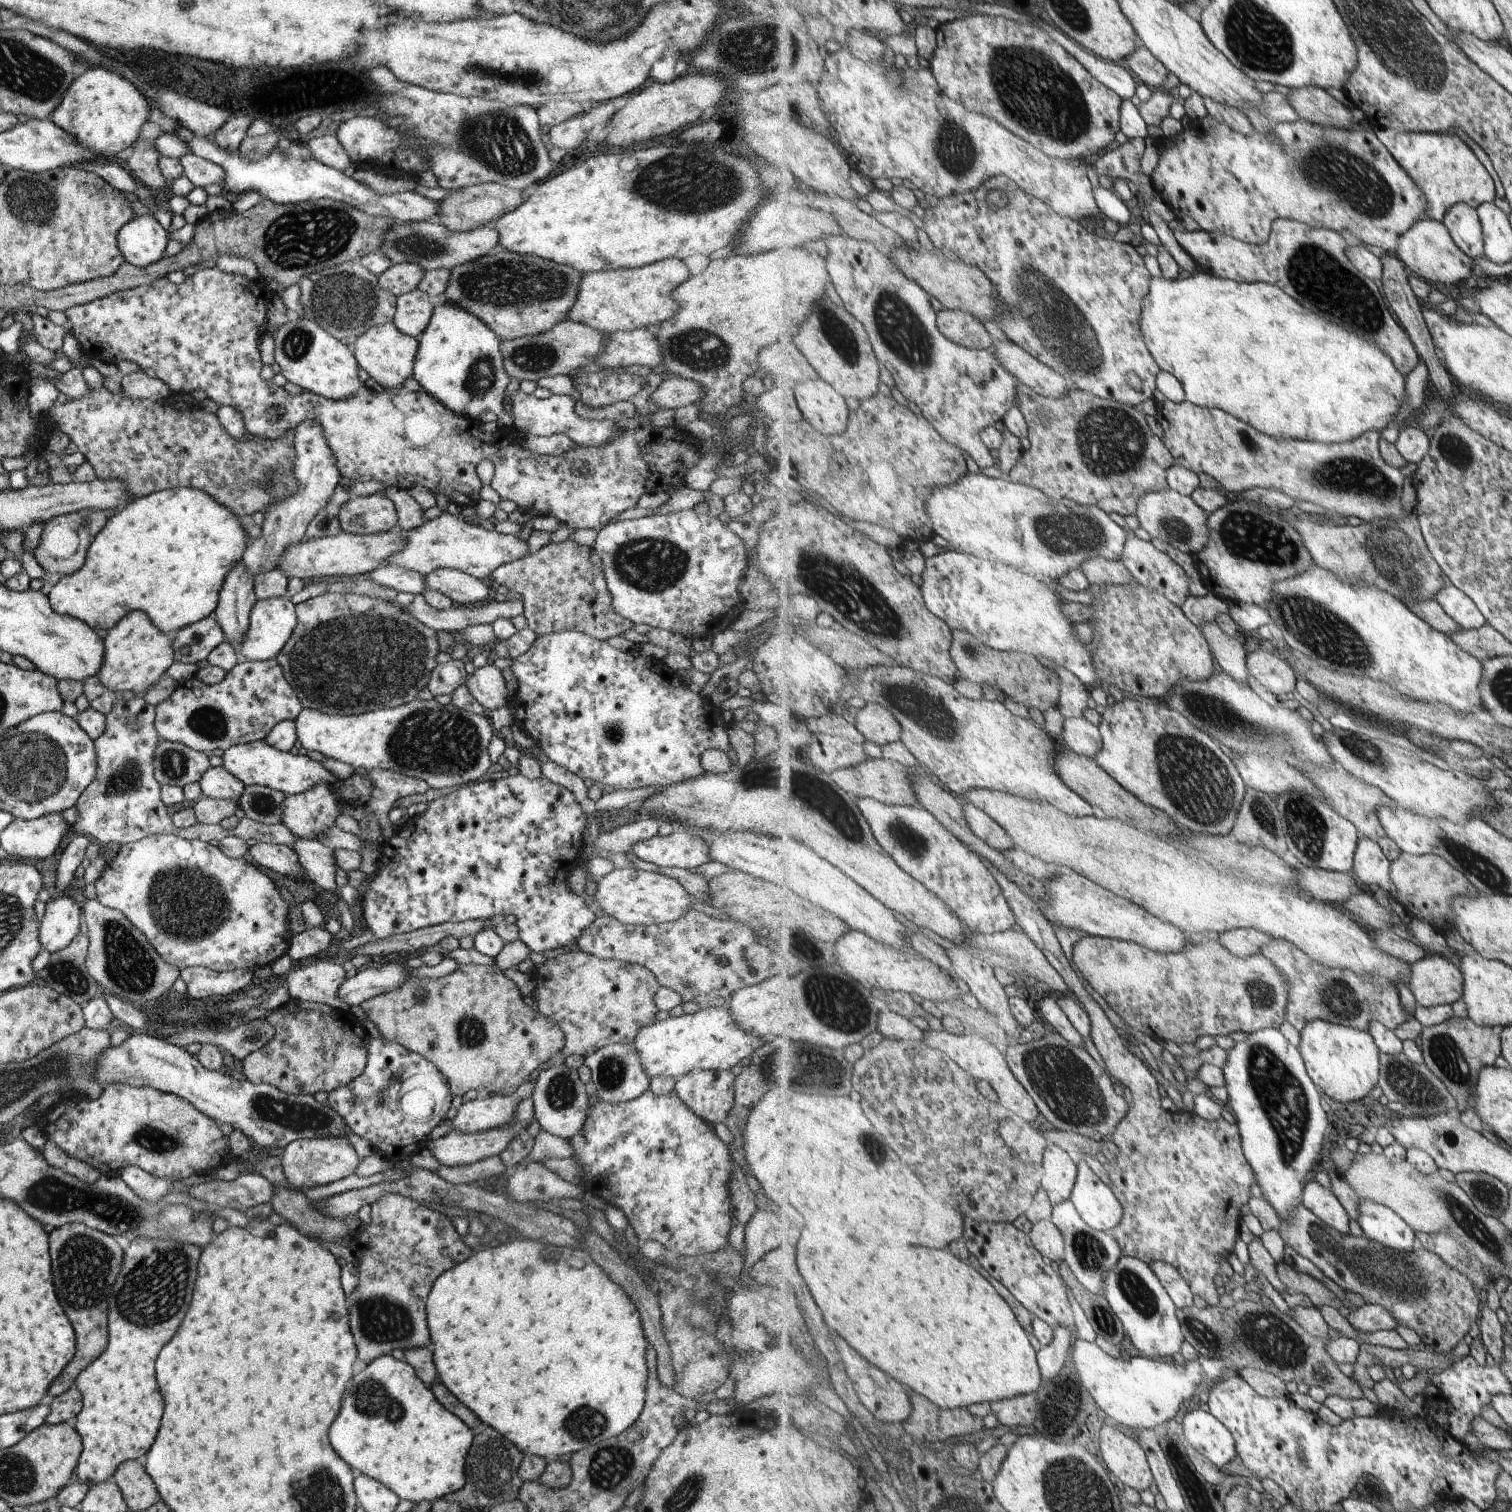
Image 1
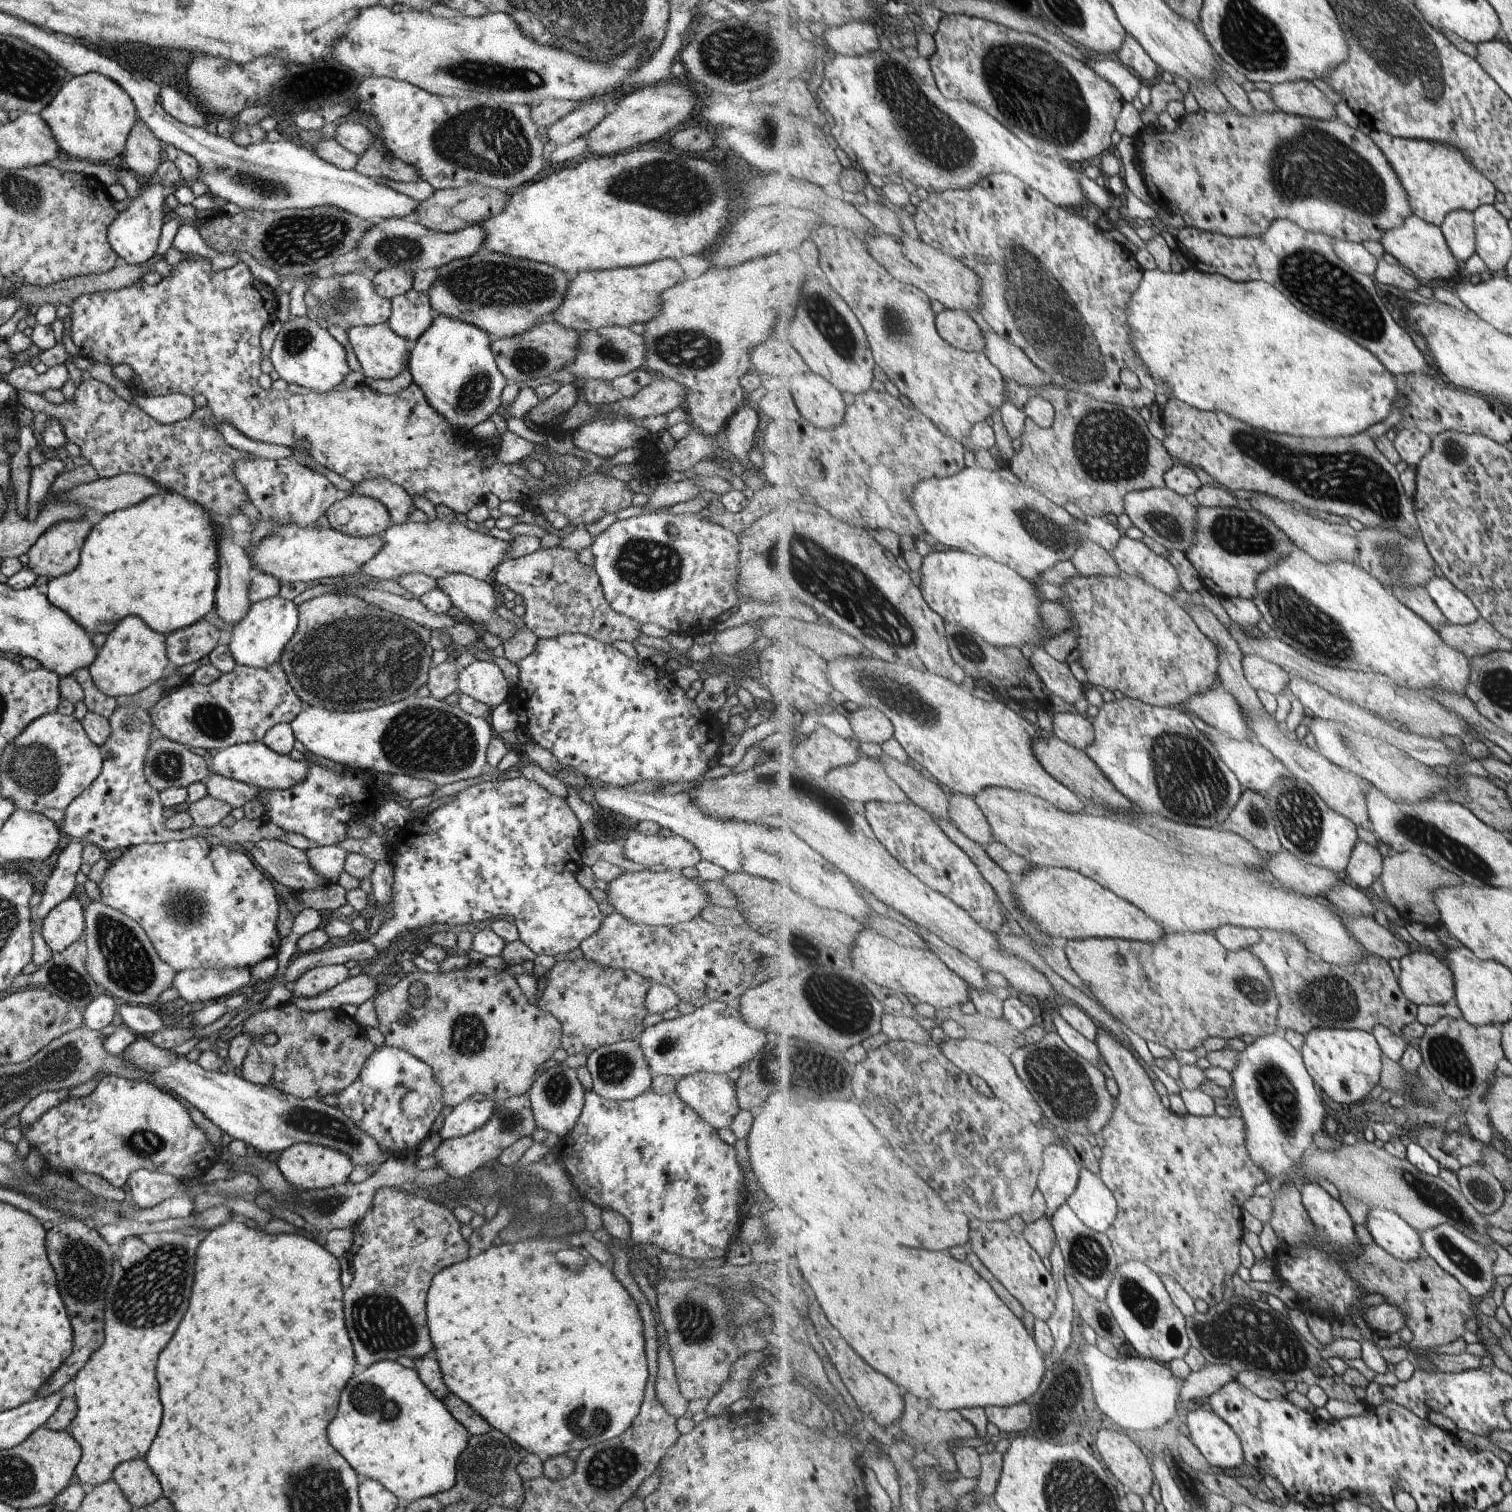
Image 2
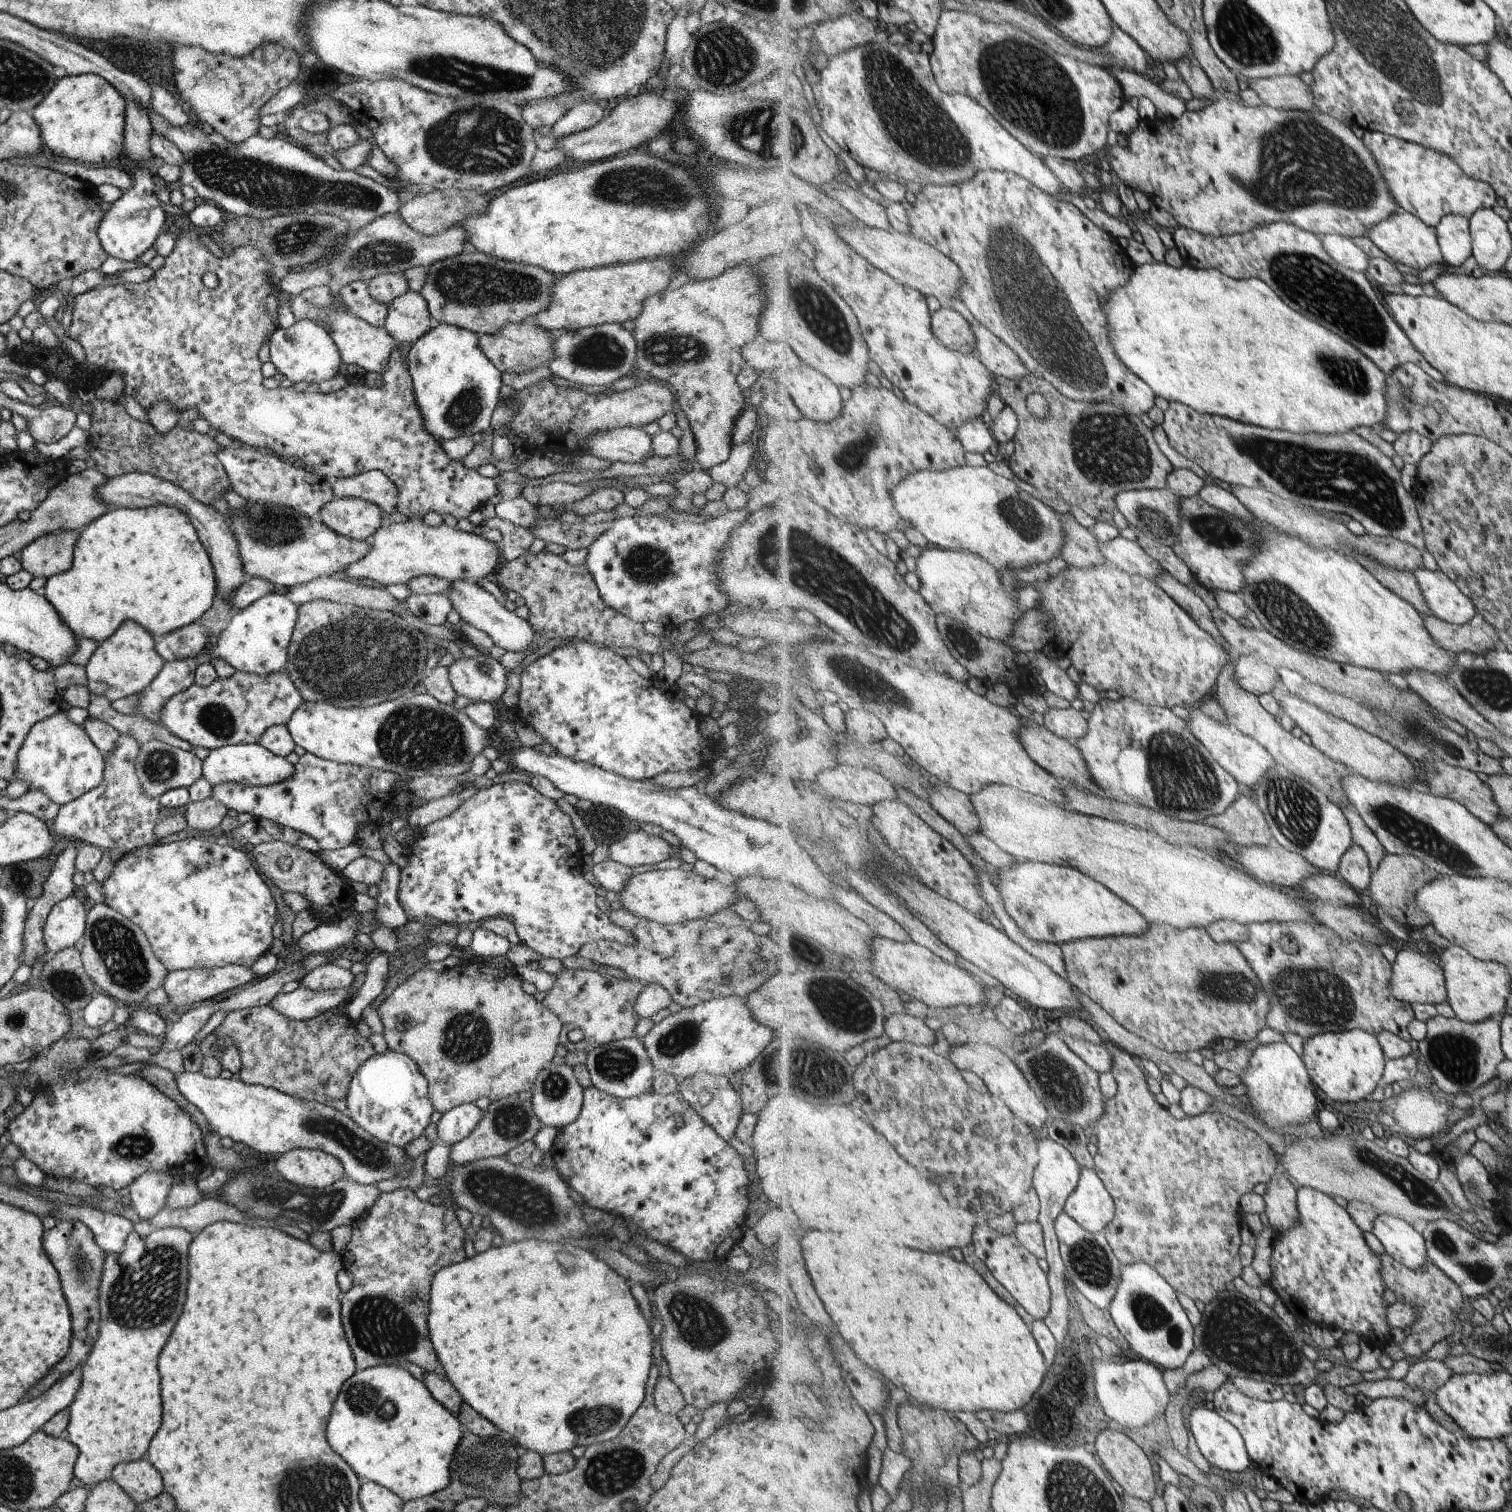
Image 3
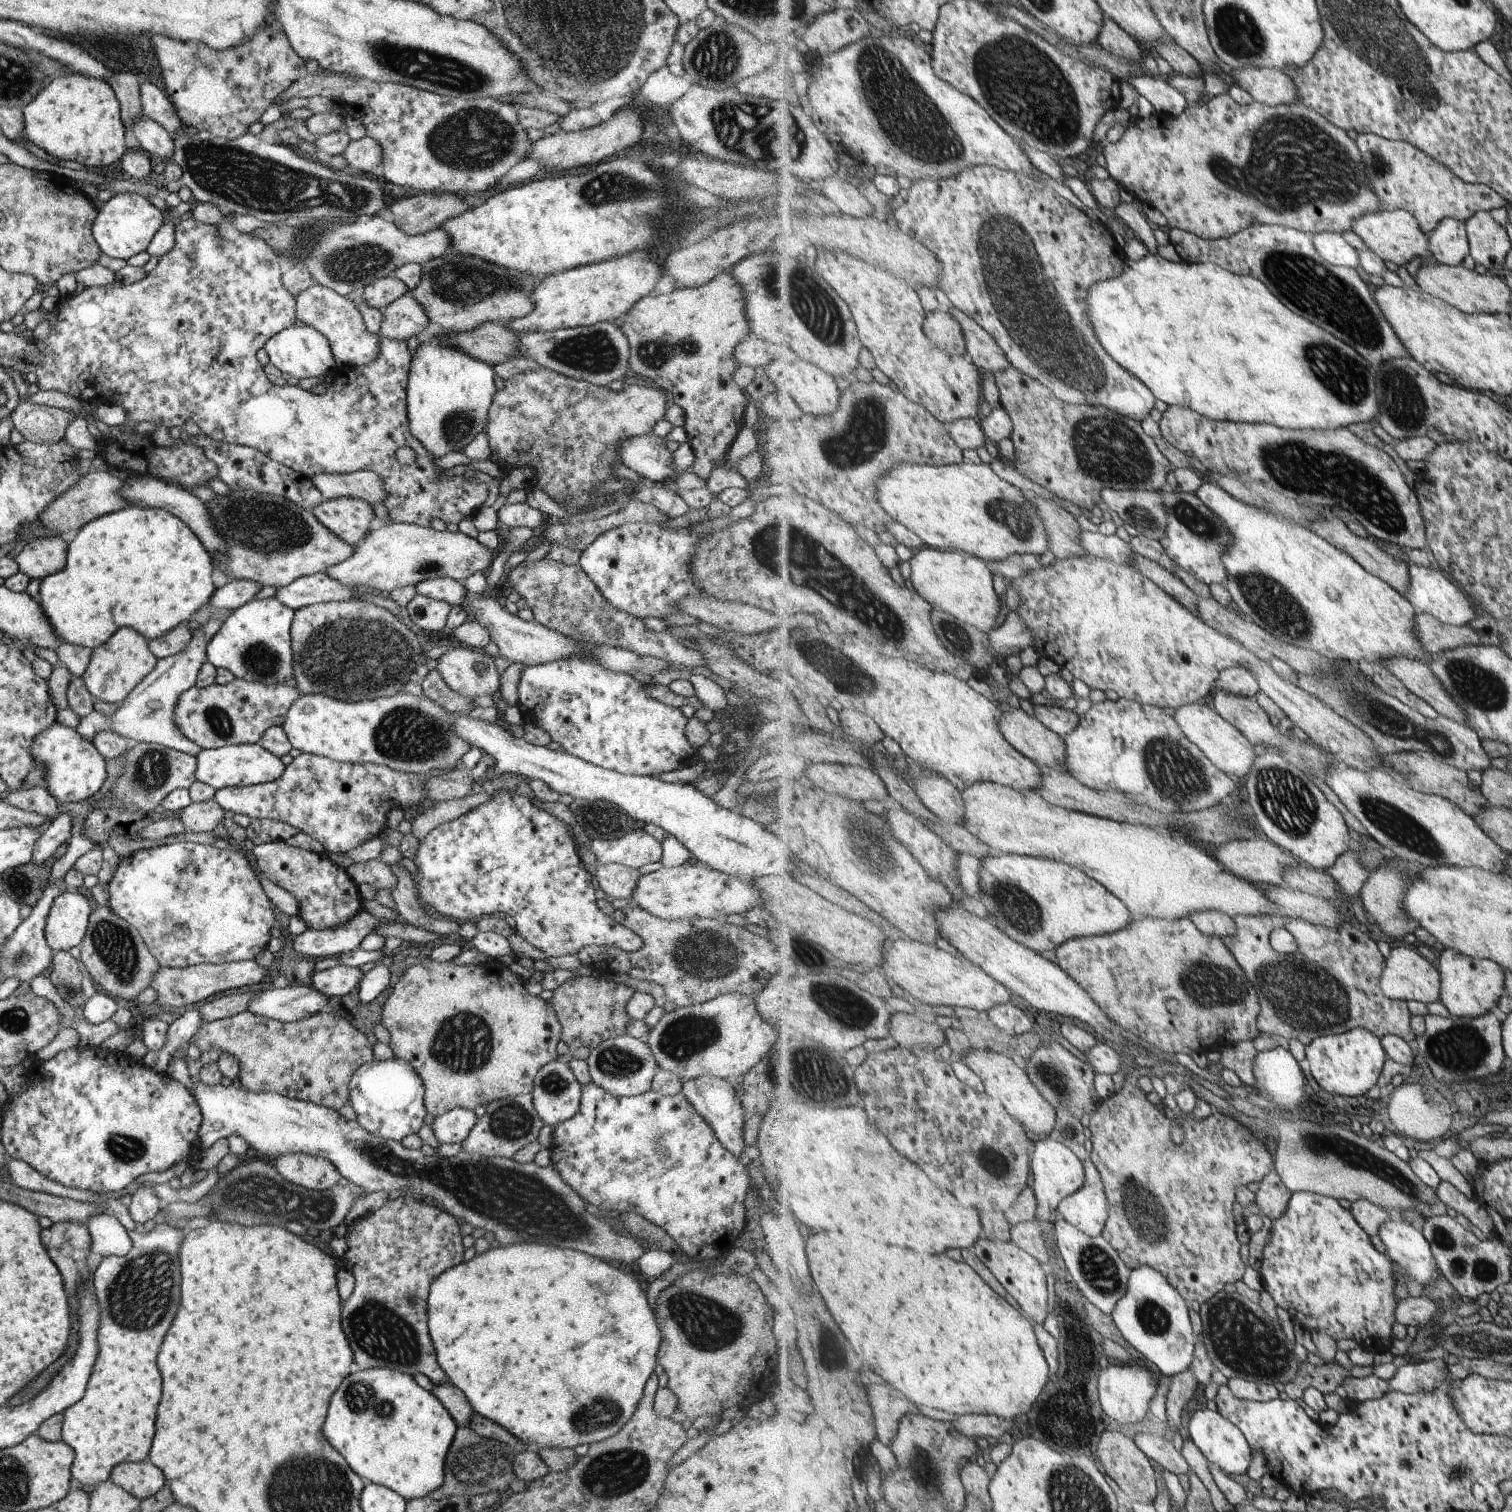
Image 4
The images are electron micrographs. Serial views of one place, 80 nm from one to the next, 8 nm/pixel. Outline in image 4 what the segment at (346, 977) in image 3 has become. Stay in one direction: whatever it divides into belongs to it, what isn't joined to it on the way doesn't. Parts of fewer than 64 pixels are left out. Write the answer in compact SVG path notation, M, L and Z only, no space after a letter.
M336 965L332 968L312 972L310 986L325 996L342 997L357 986L362 973L357 967Z

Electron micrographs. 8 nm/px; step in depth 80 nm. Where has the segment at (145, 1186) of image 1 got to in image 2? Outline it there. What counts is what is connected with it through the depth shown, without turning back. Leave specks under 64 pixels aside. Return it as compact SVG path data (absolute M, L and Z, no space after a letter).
M137 1169L128 1174L125 1192L138 1208L151 1208L180 1189L181 1180L170 1174Z

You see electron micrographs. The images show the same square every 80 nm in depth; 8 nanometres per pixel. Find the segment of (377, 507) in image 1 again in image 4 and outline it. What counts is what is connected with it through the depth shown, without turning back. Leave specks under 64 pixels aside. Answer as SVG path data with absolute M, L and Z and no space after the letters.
M355 497L323 500L312 510L312 515L330 533L350 545L362 540L375 517L369 503Z

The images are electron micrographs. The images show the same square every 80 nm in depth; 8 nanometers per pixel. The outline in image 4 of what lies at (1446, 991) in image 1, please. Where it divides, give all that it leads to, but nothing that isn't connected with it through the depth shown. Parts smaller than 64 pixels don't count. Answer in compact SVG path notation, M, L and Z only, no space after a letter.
M1406 944L1391 950L1381 977L1383 992L1401 1001L1439 1002L1442 998L1442 974L1431 963L1431 958L1420 946Z

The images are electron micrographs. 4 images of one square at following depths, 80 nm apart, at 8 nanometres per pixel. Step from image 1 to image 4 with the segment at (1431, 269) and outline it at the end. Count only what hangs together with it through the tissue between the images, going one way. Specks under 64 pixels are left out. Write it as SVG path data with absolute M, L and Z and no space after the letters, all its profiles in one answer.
M1383 209L1374 215L1366 215L1354 223L1353 232L1367 244L1371 251L1381 255L1383 260L1393 262L1400 267L1409 264L1413 258L1420 257L1423 260L1433 256L1430 235L1422 229L1418 218L1405 209L1392 211Z

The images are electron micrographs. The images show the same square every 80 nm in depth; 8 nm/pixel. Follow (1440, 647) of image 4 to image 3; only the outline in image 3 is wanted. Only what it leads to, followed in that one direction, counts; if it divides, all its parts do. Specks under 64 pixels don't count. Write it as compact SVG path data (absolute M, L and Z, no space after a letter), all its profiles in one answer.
M1481 613L1464 625L1431 615L1423 618L1432 637L1453 656L1466 652L1482 655L1487 651L1505 648L1494 626Z

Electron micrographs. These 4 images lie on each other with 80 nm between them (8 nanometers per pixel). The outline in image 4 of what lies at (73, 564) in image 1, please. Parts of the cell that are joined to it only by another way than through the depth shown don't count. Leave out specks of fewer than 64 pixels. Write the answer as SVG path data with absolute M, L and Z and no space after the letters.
M59 535L27 540L14 558L18 570L30 579L42 579L63 570L66 563L67 545Z

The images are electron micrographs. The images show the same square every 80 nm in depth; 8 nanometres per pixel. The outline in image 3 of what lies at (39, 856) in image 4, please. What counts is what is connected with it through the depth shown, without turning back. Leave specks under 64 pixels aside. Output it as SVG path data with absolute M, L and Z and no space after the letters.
M127 733L119 735L110 753L104 757L104 769L102 779L94 789L84 792L81 796L62 804L53 819L50 833L54 842L59 838L67 838L72 841L79 841L79 844L93 844L102 852L107 852L111 848L123 848L123 850L133 850L143 845L155 844L158 836L154 833L154 826L160 821L158 799L150 797L141 786L135 774L135 757L138 755L141 744L137 738Z

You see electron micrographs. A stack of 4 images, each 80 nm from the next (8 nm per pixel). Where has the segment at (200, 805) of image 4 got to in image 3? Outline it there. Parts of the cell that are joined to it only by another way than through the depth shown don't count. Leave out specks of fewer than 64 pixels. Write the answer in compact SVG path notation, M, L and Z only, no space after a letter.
M209 796L200 801L187 803L182 815L189 828L205 832L205 830L211 830L219 825L225 812L227 812L226 806Z

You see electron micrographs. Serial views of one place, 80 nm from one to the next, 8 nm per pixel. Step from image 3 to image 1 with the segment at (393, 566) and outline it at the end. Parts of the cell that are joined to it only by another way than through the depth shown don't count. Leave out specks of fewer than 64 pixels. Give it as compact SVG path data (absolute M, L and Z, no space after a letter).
M446 511L410 531L399 530L399 534L404 540L404 546L386 559L384 564L391 563L420 575L438 568L452 568L481 581L489 577L498 566L531 554L526 539L519 539L518 534L485 530L481 525L466 523Z

